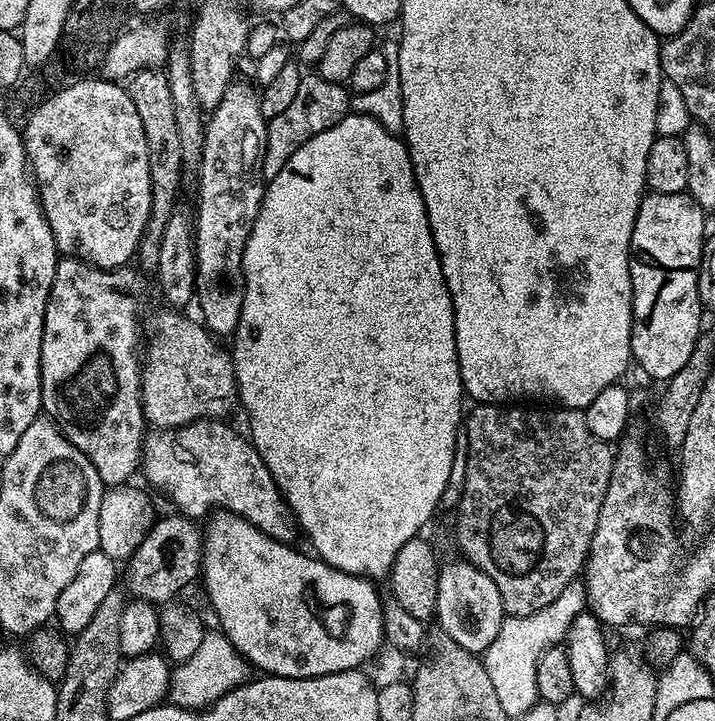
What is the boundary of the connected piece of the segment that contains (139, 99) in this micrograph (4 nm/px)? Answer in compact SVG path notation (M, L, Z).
M144 68L128 77L126 87L138 118L142 118L142 130L146 134L146 150L150 157L150 186L152 187L152 209L146 230L140 239L135 259L148 270L158 266L158 246L162 246L162 232L170 214L177 211L176 194L180 190L180 180L184 176L182 162L182 138L178 138L178 125L174 118L174 101L170 99L170 82L163 71Z

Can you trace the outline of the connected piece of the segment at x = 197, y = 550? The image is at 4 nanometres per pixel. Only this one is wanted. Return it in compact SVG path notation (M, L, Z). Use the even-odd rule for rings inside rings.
M171 514L155 521L142 542L126 561L128 573L123 573L122 584L129 597L163 606L177 599L179 592L199 577L204 558L202 528L195 519L183 514Z

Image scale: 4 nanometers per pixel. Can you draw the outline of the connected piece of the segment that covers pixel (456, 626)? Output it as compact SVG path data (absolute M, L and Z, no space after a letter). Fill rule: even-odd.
M455 559L449 564L441 563L434 620L440 623L439 631L449 636L465 653L483 654L490 642L498 638L498 630L502 630L502 622L506 618L504 596L493 577L478 570L469 560Z

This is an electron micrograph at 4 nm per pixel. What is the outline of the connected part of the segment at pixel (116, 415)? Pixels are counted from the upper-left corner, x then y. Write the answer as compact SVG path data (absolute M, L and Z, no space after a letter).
M75 254L65 255L57 259L54 270L54 282L50 286L50 294L46 302L46 318L42 326L42 358L40 359L40 406L43 415L53 420L62 435L90 458L90 462L98 470L102 482L106 486L124 486L129 483L132 475L137 475L142 464L142 445L146 435L146 421L144 419L144 403L140 397L140 373L142 371L142 332L140 336L140 308L131 296L132 276L128 270L113 270L99 268L81 260Z

